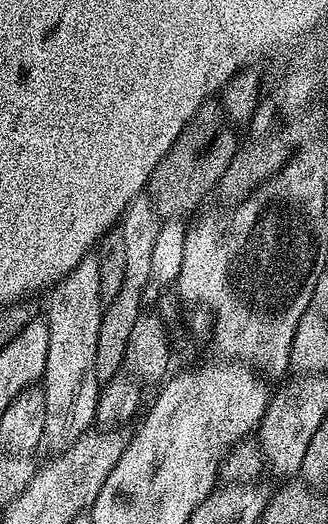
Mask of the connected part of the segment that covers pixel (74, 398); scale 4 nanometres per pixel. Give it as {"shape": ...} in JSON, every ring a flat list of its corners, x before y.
{"shape":[[88,255,65,275,50,290,45,320,49,327,49,359,45,359,45,371,41,378,41,388,45,395,45,431,43,439,51,451,68,449,81,435,96,424,95,408,99,398,101,382,95,374,97,359,97,331,101,331,101,315,105,302,101,299,101,267,97,267,97,256]]}

